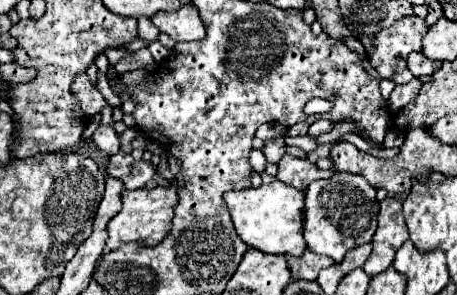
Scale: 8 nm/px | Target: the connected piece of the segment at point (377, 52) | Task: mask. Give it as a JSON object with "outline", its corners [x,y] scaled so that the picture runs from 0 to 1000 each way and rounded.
{"outline":[[[891,54],[816,129],[794,122],[790,149],[803,169],[812,224],[838,264],[856,264],[864,244],[882,244],[891,231],[891,190],[899,176],[921,176],[921,136],[934,102],[939,95],[926,61]]]}

